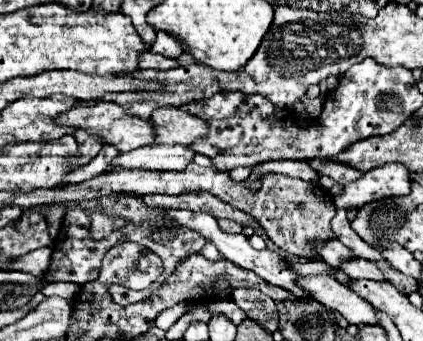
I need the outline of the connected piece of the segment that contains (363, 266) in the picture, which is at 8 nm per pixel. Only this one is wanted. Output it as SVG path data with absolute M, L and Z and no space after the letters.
M353 258L351 262L343 262L341 270L349 278L367 278L367 280L375 280L375 282L383 282L385 280L383 272L373 262L363 260L363 258Z

